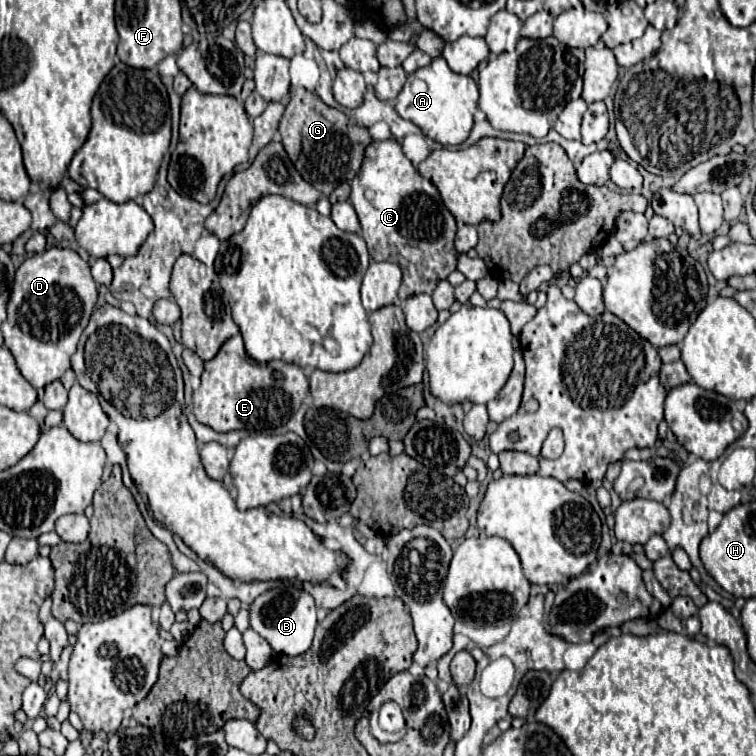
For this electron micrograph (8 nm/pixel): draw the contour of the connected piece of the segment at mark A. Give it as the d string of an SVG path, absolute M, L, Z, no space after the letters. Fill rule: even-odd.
M439 56L429 66L419 68L417 72L407 76L405 86L397 96L395 110L399 112L401 118L417 124L427 138L447 146L447 144L461 144L467 140L473 128L473 114L477 110L477 100L479 100L479 88L475 80L471 76L453 72L447 66L447 60Z

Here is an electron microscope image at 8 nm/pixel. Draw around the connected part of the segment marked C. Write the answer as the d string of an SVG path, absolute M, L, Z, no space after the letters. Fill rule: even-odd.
M395 138L367 146L361 170L351 180L349 202L359 216L363 240L367 242L371 258L395 262L403 268L403 282L399 288L401 300L421 292L431 294L437 282L445 280L455 270L455 218L441 202L439 190L417 172Z

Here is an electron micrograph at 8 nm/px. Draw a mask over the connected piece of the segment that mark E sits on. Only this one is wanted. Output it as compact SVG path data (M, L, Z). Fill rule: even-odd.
M237 334L221 346L221 352L217 352L213 360L205 362L201 386L193 392L193 414L201 424L211 426L215 432L265 432L283 426L299 410L307 392L309 382L299 366L281 360L273 360L271 364L255 362L245 354L241 334Z

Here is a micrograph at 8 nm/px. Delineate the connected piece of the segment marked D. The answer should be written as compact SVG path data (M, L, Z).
M51 246L41 254L29 256L15 272L13 288L7 300L7 320L1 324L1 332L5 336L5 346L11 350L17 368L25 376L29 384L37 390L45 388L53 380L59 380L65 370L71 368L69 360L77 350L79 336L89 322L93 306L97 304L97 284L91 278L89 264L71 248Z

